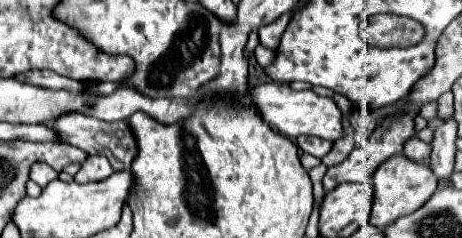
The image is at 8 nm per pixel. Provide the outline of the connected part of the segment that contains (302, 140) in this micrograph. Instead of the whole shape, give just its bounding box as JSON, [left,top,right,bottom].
[298,137,332,157]

